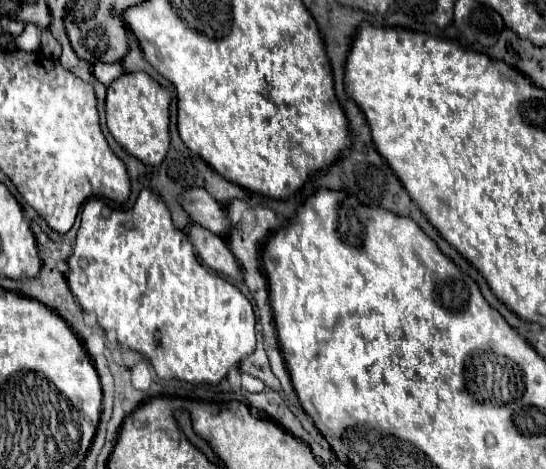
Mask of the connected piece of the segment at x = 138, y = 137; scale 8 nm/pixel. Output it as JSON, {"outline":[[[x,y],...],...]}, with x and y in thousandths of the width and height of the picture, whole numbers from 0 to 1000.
{"outline":[[[234,154],[198,183],[194,260],[209,299],[271,354],[289,354],[311,311],[311,192],[267,154]]]}

